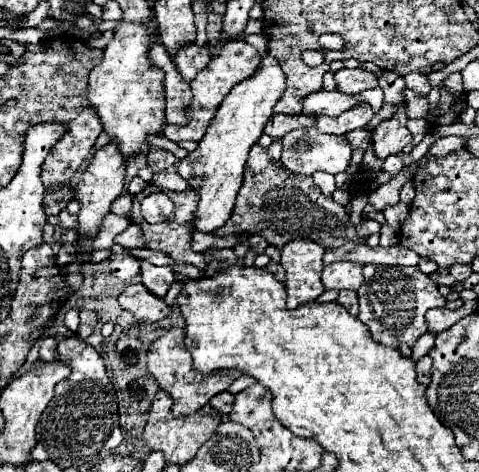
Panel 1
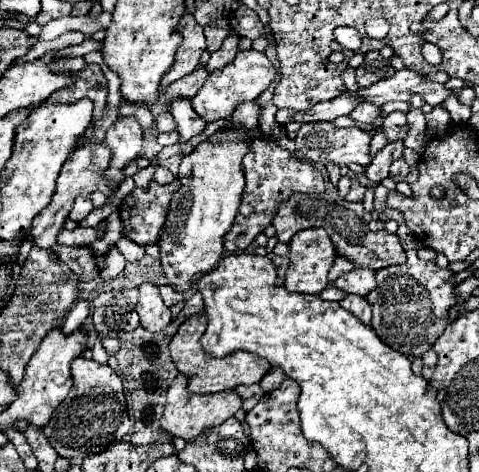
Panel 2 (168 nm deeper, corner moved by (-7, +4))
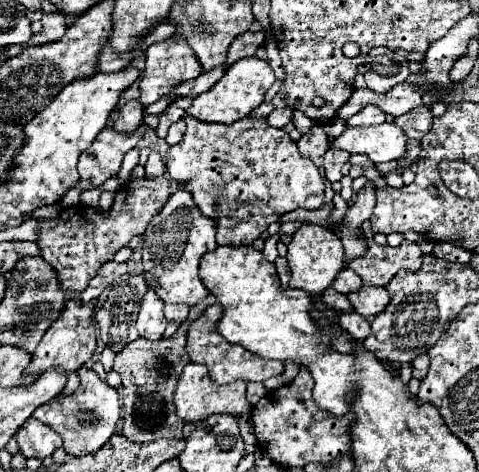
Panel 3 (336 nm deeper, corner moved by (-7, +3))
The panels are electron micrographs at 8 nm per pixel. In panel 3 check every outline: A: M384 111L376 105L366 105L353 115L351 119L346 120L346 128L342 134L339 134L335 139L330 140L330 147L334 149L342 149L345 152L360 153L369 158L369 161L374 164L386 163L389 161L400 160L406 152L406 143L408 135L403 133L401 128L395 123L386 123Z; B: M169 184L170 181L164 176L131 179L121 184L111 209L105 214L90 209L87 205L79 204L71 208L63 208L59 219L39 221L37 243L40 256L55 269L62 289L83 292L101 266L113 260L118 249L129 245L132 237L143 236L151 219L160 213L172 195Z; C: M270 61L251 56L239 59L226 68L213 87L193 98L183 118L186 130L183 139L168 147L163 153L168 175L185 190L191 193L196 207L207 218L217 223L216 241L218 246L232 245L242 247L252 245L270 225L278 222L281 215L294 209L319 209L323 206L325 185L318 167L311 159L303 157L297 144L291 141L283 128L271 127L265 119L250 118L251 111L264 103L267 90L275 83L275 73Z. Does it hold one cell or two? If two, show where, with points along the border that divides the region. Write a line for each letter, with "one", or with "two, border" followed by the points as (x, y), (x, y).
A: two, border (384, 122), (367, 126), (346, 126)
B: one
C: two, border (187, 115), (189, 114), (201, 121), (223, 124), (230, 124), (239, 118), (248, 116)

